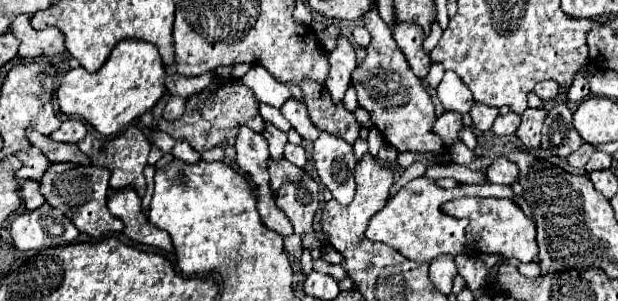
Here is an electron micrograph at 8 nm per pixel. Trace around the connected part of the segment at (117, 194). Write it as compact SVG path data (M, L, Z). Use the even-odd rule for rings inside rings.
M132 187L110 189L108 191L108 209L112 215L124 221L124 233L128 239L152 247L160 247L164 251L172 251L172 241L166 231L156 229L146 213L140 207L140 197Z

